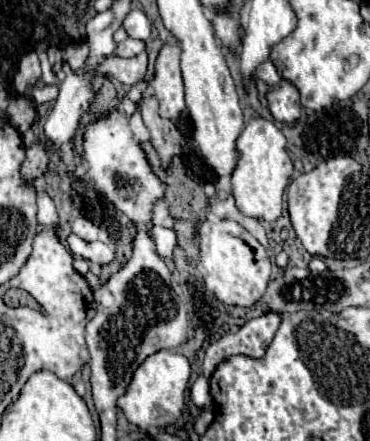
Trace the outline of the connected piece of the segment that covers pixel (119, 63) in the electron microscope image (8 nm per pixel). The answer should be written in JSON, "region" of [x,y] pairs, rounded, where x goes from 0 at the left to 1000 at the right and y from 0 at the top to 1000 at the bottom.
{"region":[[[384,116],[378,125],[357,129],[357,134],[330,134],[330,129],[292,129],[270,152],[265,166],[297,170],[308,179],[319,179],[335,193],[362,193],[373,184],[384,184],[395,175],[400,161],[400,120]]]}

